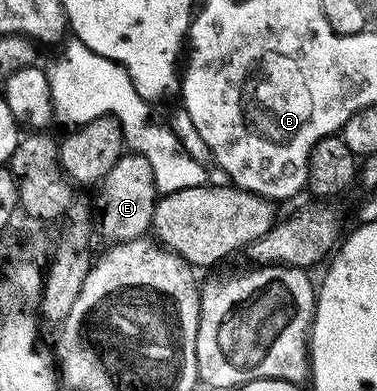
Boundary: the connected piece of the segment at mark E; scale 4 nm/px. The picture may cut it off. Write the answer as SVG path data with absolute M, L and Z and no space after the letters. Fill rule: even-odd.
M126 153L115 161L111 173L101 180L101 211L99 207L99 231L113 243L126 243L150 234L155 205L159 192L155 185L155 173L151 173L151 161L142 155Z

